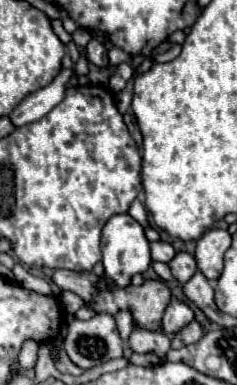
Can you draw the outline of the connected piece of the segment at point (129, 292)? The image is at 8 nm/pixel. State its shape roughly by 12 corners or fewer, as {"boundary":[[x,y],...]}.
{"boundary":[[163,280],[117,286],[93,298],[115,316],[129,310],[137,328],[159,330],[171,300]]}

